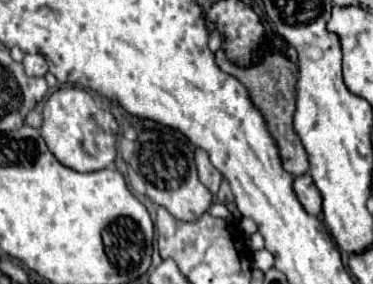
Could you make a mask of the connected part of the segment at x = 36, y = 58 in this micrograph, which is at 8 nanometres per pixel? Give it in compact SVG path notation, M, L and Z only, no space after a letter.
M38 53L26 55L22 65L26 69L26 75L32 75L32 77L44 77L48 73L48 61Z

